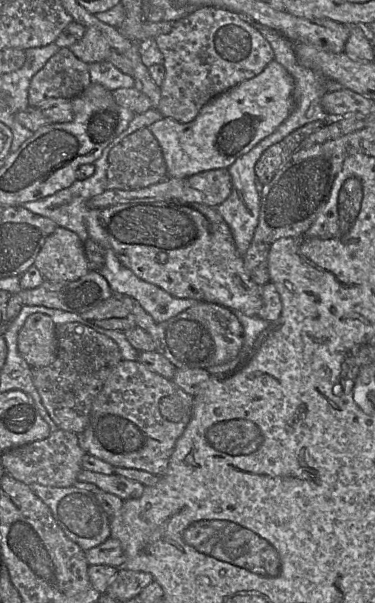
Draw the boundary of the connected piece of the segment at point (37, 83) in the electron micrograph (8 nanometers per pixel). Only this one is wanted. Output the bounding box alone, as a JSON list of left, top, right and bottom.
[28,48,90,106]

